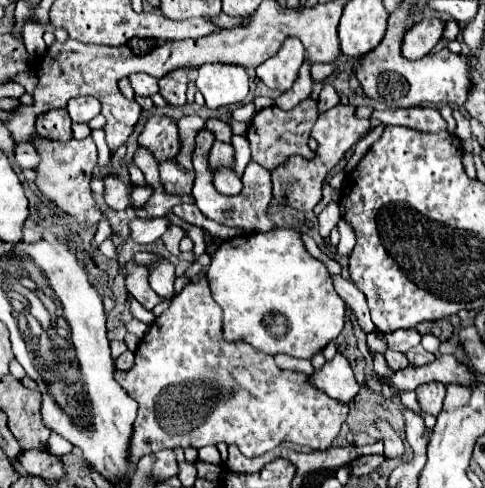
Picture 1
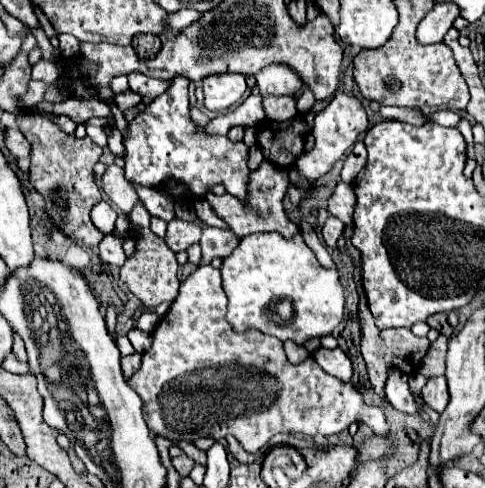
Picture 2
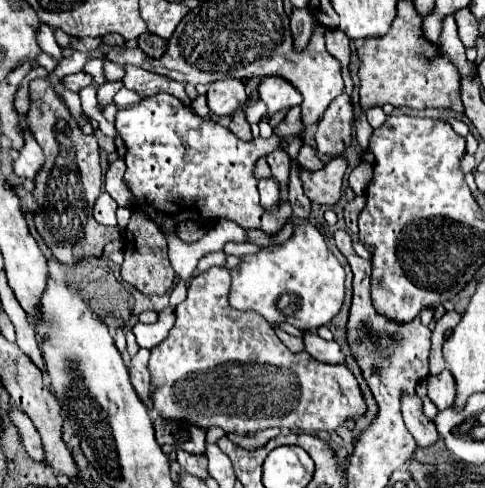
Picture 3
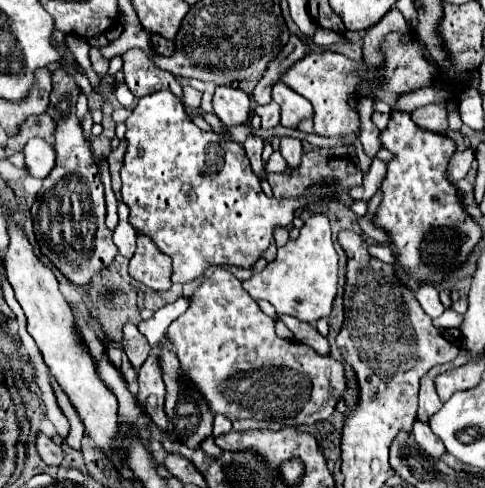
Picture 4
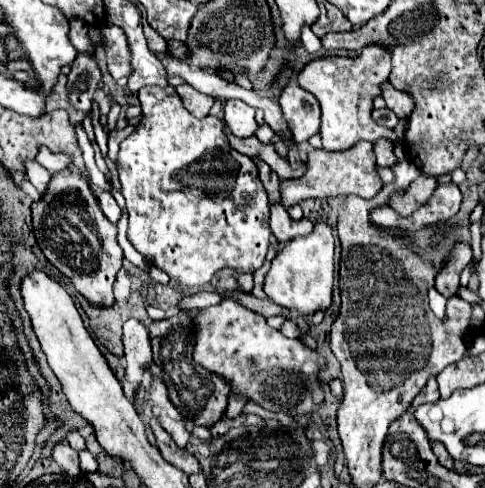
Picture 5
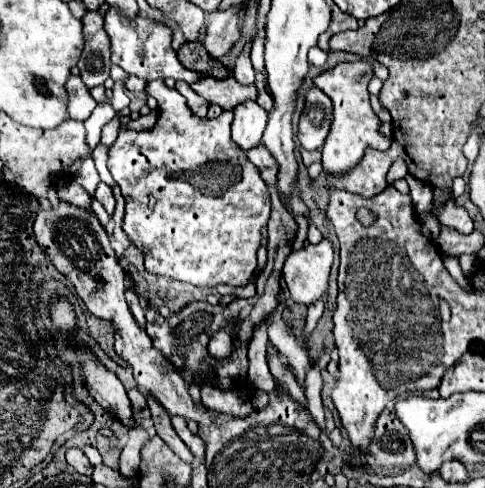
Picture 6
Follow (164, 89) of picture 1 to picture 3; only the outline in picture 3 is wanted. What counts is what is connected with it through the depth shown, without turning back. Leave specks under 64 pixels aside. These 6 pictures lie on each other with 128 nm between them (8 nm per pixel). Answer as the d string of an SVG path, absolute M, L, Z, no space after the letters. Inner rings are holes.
M164 92L142 98L142 102L132 108L118 110L116 130L128 148L124 184L134 196L134 210L152 216L152 222L156 222L162 232L174 232L178 224L186 220L208 224L210 220L224 218L246 230L256 228L274 236L292 218L288 200L280 202L280 208L272 208L272 212L262 208L256 188L258 180L254 178L256 160L280 148L276 134L244 142L228 128L202 120L184 108L178 98Z

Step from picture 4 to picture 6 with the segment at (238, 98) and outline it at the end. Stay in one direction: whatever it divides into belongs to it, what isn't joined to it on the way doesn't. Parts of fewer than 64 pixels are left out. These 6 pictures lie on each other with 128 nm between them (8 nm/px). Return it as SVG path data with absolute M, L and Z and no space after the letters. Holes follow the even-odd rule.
M244 102L234 108L232 122L232 140L248 152L262 144L262 134L268 124L268 112L260 108L256 102Z

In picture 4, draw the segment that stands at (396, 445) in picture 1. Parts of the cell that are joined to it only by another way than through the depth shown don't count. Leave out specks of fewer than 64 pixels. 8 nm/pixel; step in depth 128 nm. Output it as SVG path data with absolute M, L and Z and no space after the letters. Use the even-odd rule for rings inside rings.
M222 266L210 278L206 278L190 298L190 308L168 328L168 338L178 350L182 370L200 388L214 414L226 414L230 420L276 420L288 426L316 424L318 420L330 418L336 400L346 388L342 362L334 360L332 356L320 356L296 340L278 338L272 318L258 308L248 292L244 292L242 282Z

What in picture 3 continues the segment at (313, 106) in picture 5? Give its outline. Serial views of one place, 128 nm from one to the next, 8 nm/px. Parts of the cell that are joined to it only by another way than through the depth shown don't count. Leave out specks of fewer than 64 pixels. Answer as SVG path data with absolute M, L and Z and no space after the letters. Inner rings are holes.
M276 76L264 78L258 86L258 92L260 92L260 98L266 102L270 114L280 110L290 110L302 104L302 94L292 84Z

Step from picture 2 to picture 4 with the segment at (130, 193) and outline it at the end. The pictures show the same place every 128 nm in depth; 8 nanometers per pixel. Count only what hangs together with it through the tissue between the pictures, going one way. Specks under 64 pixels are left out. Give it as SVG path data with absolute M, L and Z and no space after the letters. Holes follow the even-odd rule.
M120 140L118 148L112 148L110 156L108 156L108 164L110 164L110 174L112 174L112 186L116 196L120 194L120 168L122 168L122 160L124 160L124 152L126 152L126 140Z

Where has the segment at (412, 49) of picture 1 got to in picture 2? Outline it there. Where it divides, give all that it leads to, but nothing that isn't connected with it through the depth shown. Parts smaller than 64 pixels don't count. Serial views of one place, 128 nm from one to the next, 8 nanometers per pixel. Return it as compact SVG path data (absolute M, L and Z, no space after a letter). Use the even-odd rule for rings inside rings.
M438 2L438 4L434 4L434 8L418 24L416 38L422 44L442 42L444 34L448 32L448 28L452 26L452 22L458 16L460 16L460 8L456 8L456 4L452 4L452 2Z

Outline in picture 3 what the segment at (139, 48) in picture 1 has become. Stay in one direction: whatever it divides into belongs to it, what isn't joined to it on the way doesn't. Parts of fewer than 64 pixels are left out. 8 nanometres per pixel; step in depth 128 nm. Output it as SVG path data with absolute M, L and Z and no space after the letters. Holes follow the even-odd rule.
M144 32L138 38L138 46L152 58L160 58L166 52L166 40L162 40L160 36L150 34L150 32Z

